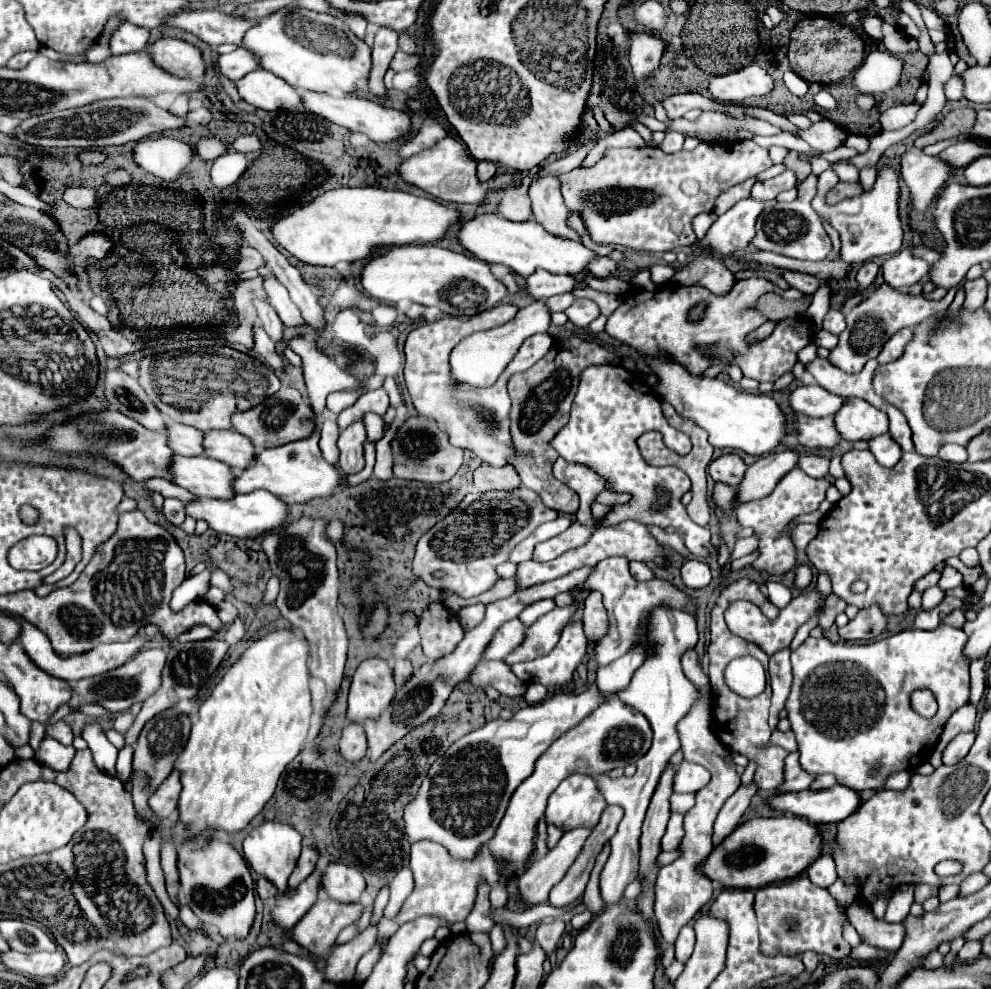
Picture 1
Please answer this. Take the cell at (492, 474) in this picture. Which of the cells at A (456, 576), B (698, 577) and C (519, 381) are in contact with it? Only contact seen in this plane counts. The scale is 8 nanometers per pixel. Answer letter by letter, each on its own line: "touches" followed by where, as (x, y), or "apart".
A: touches (497, 490)
B: apart
C: touches (517, 473)

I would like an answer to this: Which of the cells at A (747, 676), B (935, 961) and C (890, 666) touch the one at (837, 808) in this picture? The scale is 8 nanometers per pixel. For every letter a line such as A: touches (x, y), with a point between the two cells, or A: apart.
A: apart
B: apart
C: touches (848, 786)

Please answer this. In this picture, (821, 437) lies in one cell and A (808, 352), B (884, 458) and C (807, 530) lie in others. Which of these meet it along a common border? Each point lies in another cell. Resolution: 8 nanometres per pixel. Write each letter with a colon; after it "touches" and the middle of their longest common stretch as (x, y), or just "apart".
A: apart
B: apart
C: apart

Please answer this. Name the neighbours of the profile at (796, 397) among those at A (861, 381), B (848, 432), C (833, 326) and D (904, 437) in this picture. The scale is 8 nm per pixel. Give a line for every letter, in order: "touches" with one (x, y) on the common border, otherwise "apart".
A: touches (829, 390)
B: touches (839, 407)
C: apart
D: apart

